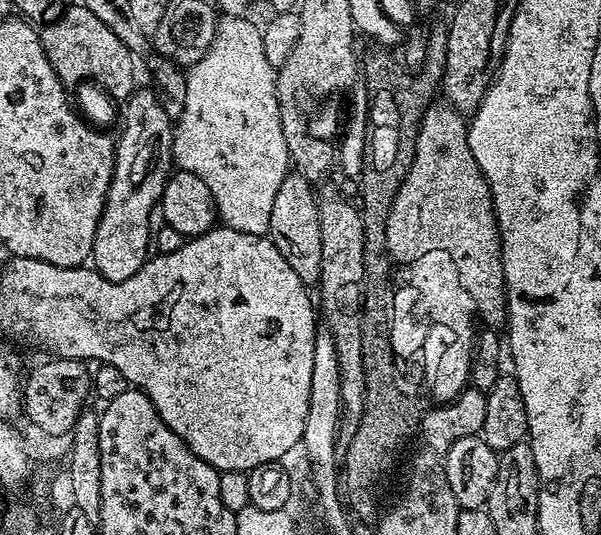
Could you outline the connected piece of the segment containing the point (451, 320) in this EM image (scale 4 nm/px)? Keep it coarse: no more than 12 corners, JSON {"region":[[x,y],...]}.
{"region":[[448,256],[399,269],[393,383],[419,423],[469,387],[474,321]]}

